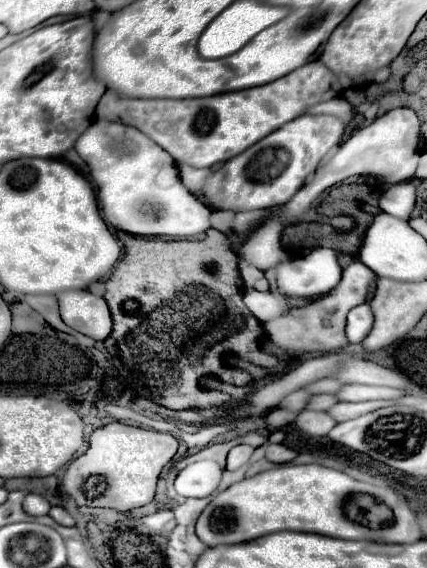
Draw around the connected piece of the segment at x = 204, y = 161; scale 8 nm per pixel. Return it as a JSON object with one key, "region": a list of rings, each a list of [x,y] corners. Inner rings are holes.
{"region":[[[311,61],[273,83],[203,99],[139,101],[123,97],[119,99],[113,91],[107,91],[97,105],[97,117],[123,121],[125,125],[137,127],[167,153],[171,153],[171,157],[179,163],[189,163],[191,167],[211,167],[215,163],[229,161],[233,155],[239,155],[265,135],[273,133],[277,127],[305,113],[311,105],[335,99],[339,95],[341,85],[337,83],[337,77],[321,61]],[[153,109],[159,109],[155,119]]]}

